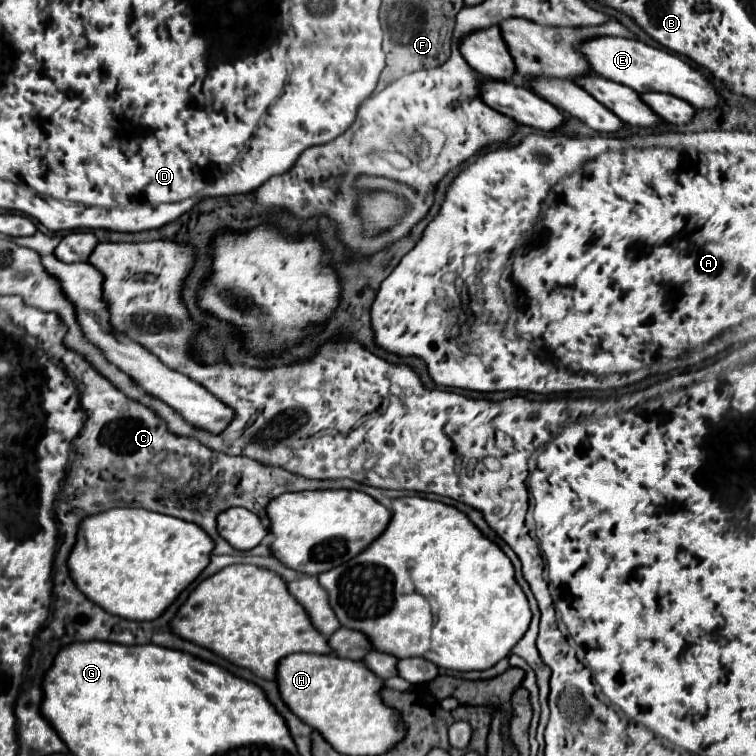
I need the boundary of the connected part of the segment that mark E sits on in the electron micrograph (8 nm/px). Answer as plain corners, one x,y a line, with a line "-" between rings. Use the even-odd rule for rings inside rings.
598,36
584,40
576,46
580,56
588,62
590,70
598,76
604,76
606,80
624,84
632,88
638,94
646,92
666,92
676,98
682,98
690,102
694,108
714,108
720,104
720,98
714,90
714,86
692,66
688,66
684,60
680,60
676,54
670,54
660,48
646,46
638,40
630,38
618,38
618,36

